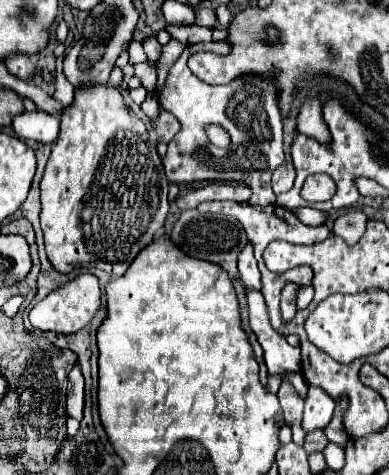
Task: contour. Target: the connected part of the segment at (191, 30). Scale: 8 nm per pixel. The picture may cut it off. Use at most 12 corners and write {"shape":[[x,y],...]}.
{"shape":[[167,26],[183,44],[225,40],[227,30],[203,26]]}

